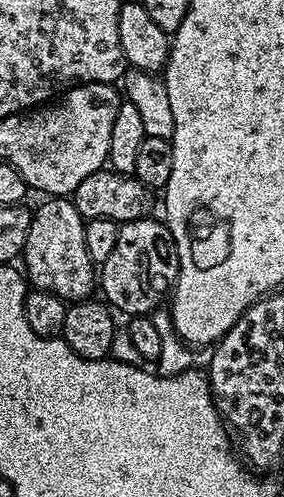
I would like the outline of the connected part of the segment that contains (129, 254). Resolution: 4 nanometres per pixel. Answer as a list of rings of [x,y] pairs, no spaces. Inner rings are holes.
[[[148,217],[119,224],[117,246],[101,265],[102,298],[116,312],[124,311],[127,317],[150,316],[164,306],[178,278],[179,258],[166,222]]]

